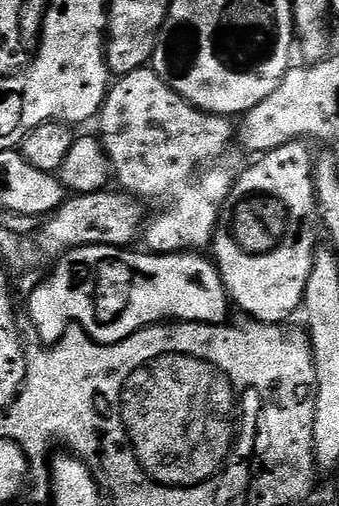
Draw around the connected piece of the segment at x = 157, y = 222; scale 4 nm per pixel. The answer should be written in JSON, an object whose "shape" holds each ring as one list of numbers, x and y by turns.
{"shape":[[152,67,122,73,110,84,105,102,101,105,100,121,99,140,105,146,112,176,118,181,116,184,130,197,136,197,150,206,153,204,161,212,154,217,152,214,144,222,144,248,150,253,208,250,213,243,221,208,233,190,235,172,225,156,229,148,235,145,234,122,217,113,204,113,196,109,190,101,185,101,172,87,163,83]]}

